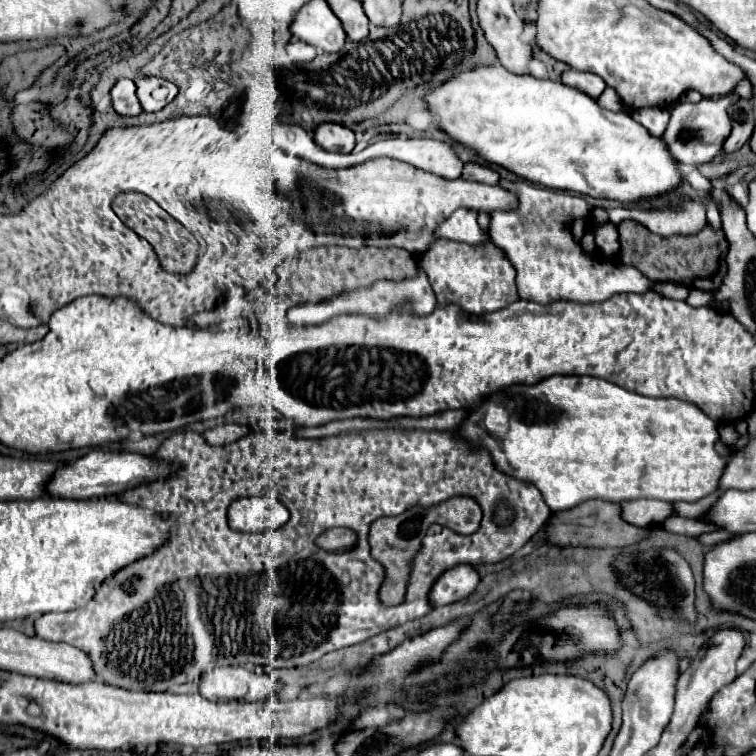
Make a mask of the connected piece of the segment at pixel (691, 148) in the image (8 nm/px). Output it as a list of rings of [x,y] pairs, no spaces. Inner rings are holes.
[[[730,93],[718,101],[702,99],[698,103],[676,103],[672,109],[672,117],[668,123],[668,129],[664,131],[662,139],[670,145],[670,153],[678,163],[690,165],[690,163],[708,163],[718,153],[722,153],[722,145],[726,137],[732,131],[732,119],[728,115],[728,107],[732,107],[740,97],[736,93]]]

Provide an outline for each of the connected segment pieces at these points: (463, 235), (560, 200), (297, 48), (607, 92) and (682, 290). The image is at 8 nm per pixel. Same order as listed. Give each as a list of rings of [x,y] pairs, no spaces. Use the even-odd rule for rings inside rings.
[[[458,209],[442,225],[436,227],[434,237],[480,245],[486,241],[488,236],[480,229],[477,218],[478,211],[474,209]]]
[[[500,179],[498,185],[518,197],[514,209],[494,209],[490,213],[490,235],[502,247],[516,269],[516,283],[520,299],[546,305],[554,299],[568,299],[578,303],[606,301],[614,293],[646,293],[652,281],[634,265],[626,265],[616,257],[604,257],[600,251],[586,253],[582,249],[582,235],[588,227],[590,205],[580,195],[568,195],[554,189],[540,189],[528,181]],[[572,211],[584,213],[584,217]]]
[[[296,41],[296,43],[290,43],[286,47],[286,55],[298,63],[298,61],[312,61],[316,57],[316,49],[310,47],[308,43],[302,43],[302,41]]]
[[[606,87],[602,95],[597,99],[598,105],[609,111],[617,112],[623,109],[624,105],[618,94],[611,87]]]
[[[656,283],[654,291],[666,295],[670,299],[686,299],[689,295],[689,290],[680,283]]]

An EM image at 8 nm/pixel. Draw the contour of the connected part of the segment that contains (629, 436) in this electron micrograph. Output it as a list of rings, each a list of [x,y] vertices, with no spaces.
[[[552,375],[536,385],[512,385],[502,391],[496,391],[480,401],[478,407],[470,407],[466,419],[452,431],[452,437],[458,441],[464,441],[470,449],[486,449],[494,461],[494,467],[510,475],[518,481],[532,483],[544,497],[544,503],[552,509],[570,509],[574,505],[580,505],[582,501],[588,499],[604,499],[612,503],[622,503],[622,501],[634,501],[634,499],[656,499],[666,502],[685,501],[695,502],[708,493],[712,493],[718,487],[718,481],[722,477],[722,471],[726,467],[726,459],[722,459],[714,451],[714,443],[718,439],[718,429],[716,421],[712,421],[708,415],[704,415],[696,405],[680,401],[680,399],[654,399],[654,397],[644,397],[638,393],[630,393],[610,381],[602,381],[598,377],[576,377],[576,375]]]

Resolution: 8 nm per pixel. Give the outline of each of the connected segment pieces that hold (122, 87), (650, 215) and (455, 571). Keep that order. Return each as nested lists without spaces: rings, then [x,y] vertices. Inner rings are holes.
[[[120,79],[112,91],[112,103],[116,113],[120,115],[138,115],[142,111],[140,101],[136,97],[136,83],[132,79]]]
[[[690,199],[684,201],[684,211],[674,211],[674,209],[642,211],[642,209],[624,209],[624,207],[610,211],[610,223],[620,225],[626,219],[638,221],[640,225],[662,237],[696,235],[708,225],[706,209]]]
[[[456,565],[444,571],[432,587],[432,605],[450,605],[460,599],[466,599],[476,585],[480,583],[480,575],[472,565]]]

